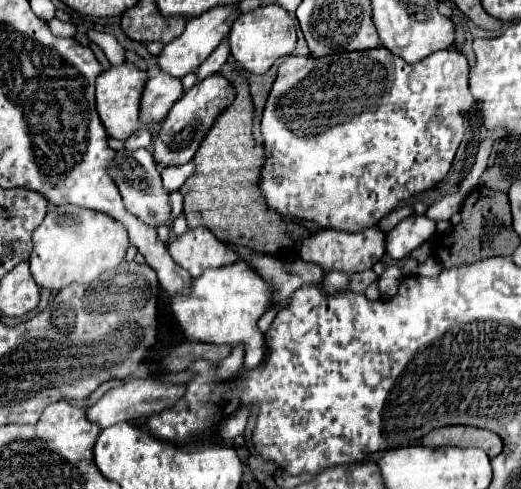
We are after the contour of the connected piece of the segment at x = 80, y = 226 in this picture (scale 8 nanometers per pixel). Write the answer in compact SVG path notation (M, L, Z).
M74 206L52 208L44 222L34 230L32 242L34 250L30 256L30 272L36 284L48 288L50 292L60 292L70 284L90 284L102 272L116 268L130 246L122 224L110 220L104 212Z

